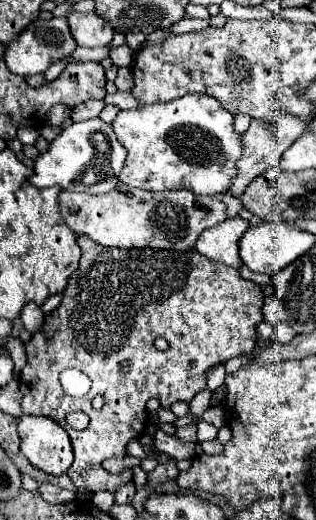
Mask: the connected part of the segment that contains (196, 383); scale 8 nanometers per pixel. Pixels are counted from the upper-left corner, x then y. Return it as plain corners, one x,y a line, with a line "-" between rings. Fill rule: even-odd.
79,235
77,243
79,243
79,247
81,247
79,269
69,277
69,285
67,285
67,289
65,289
65,293
63,293
61,305
45,319
43,329
41,329
39,333
35,333
35,335
31,337
31,341
25,345
25,351
27,351
27,365
23,367
21,379
19,379
21,411
23,411
23,415
43,415
43,417
49,417
49,419
53,419
55,423
59,423
61,427
65,425
65,429
69,429
69,437
71,437
71,443
73,443
75,461
73,461
73,465
69,467
67,475
69,475
69,479
73,481
73,485
75,485
77,489
89,489
89,491
93,491
93,493
97,493
97,491
111,491
111,493
115,493
115,489
117,489
119,485
131,481
133,475
131,475
129,469
125,469
125,471
115,473
115,475
111,477
111,475
101,467
101,463
103,463
105,459
109,459
109,457
125,457
125,455
127,455
127,451
125,451
127,443
129,443
131,439
143,435
145,421
147,421
147,407
145,407
145,405
147,405
149,399
157,397
157,399
161,401
161,407
171,407
175,401
185,401
185,403
189,403
199,391
207,389
207,385
205,385
205,373
207,373
211,367
215,367
215,365
219,365
219,363
225,363
225,361
229,361
231,357
237,357
237,355
243,355
243,353
249,353
249,351
255,349
255,343
257,343
257,325
263,321
263,313
261,313
261,307
263,307
263,293
261,293
261,287
259,287
257,283
241,279
237,269
227,267
227,265
217,263
217,261
209,261
207,257
199,255
197,251
187,251
187,253
183,253
183,255
177,255
177,253
173,255
173,253
169,253
169,251
155,251
155,249
131,249
131,251
127,251
127,249
109,249
109,247
97,245
95,241
91,241
91,239
85,237
85,235
-
155,337
165,337
165,339
169,341
169,349
167,349
167,351
157,351
155,345
153,345
153,339
155,339
-
125,361
129,363
129,367
127,367
127,369
121,369
121,363
125,363
-
63,369
79,369
79,371
87,373
89,379
91,379
91,383
93,383
91,389
89,389
89,393
83,395
83,397
71,397
71,395
67,395
67,393
63,391
63,387
59,385
59,373
61,373
-
97,393
105,395
105,403
103,403
101,409
93,409
93,405
91,405
91,401
93,401
93,397
95,397
-
69,411
83,411
83,413
87,413
89,419
91,419
89,425
87,425
87,429
83,429
83,431
71,429
71,427
67,425
67,421
65,421
65,415
67,415

